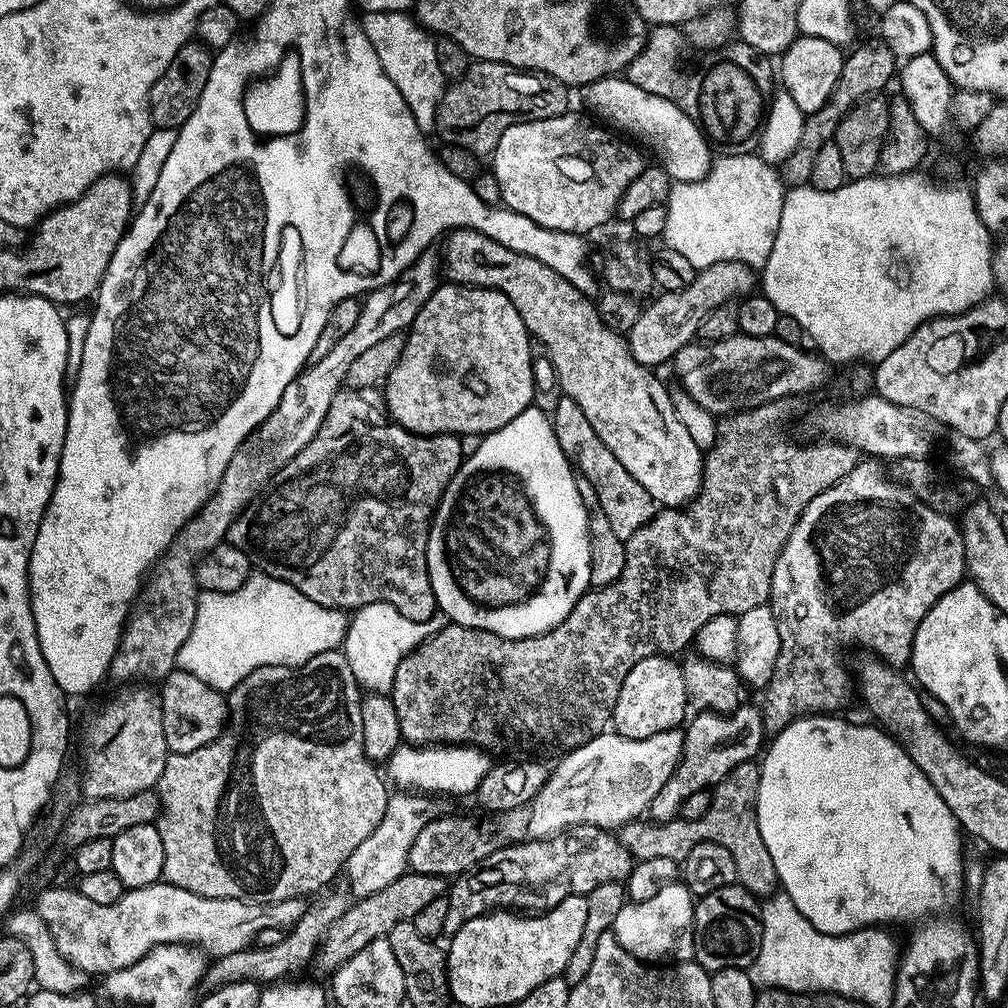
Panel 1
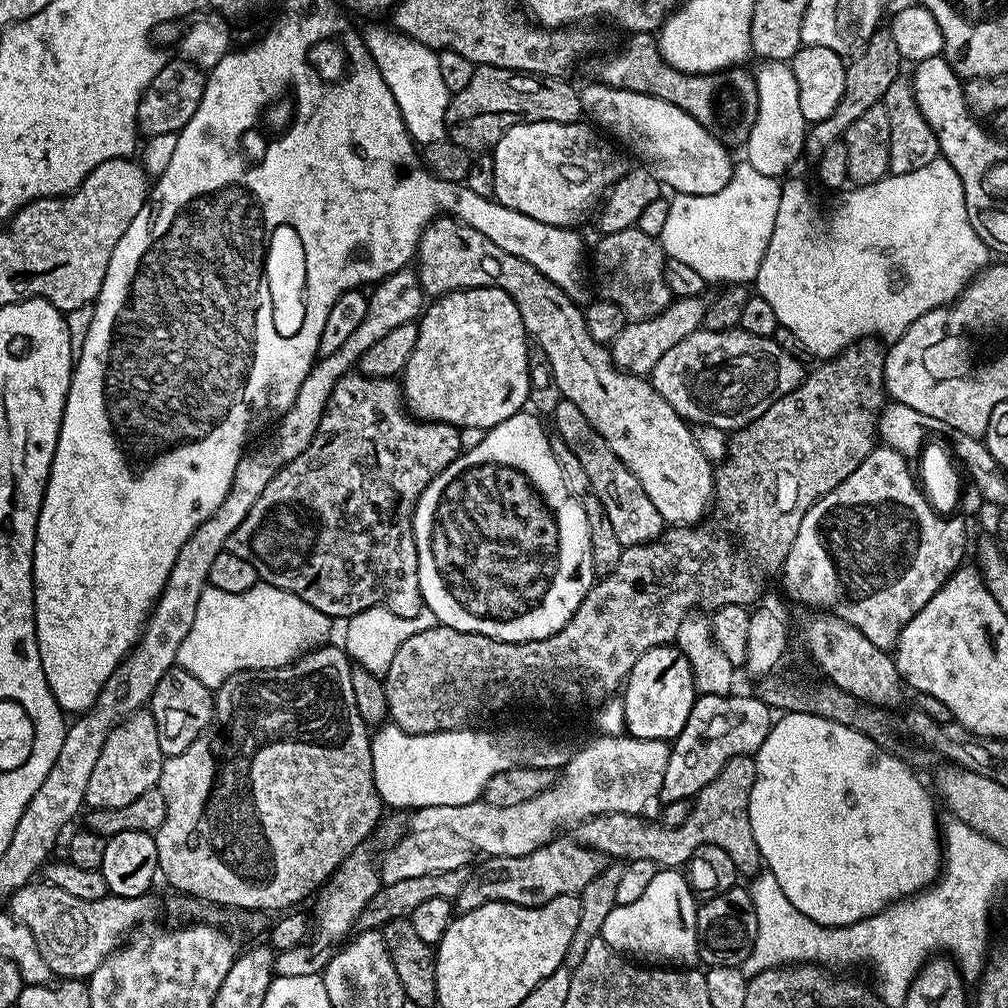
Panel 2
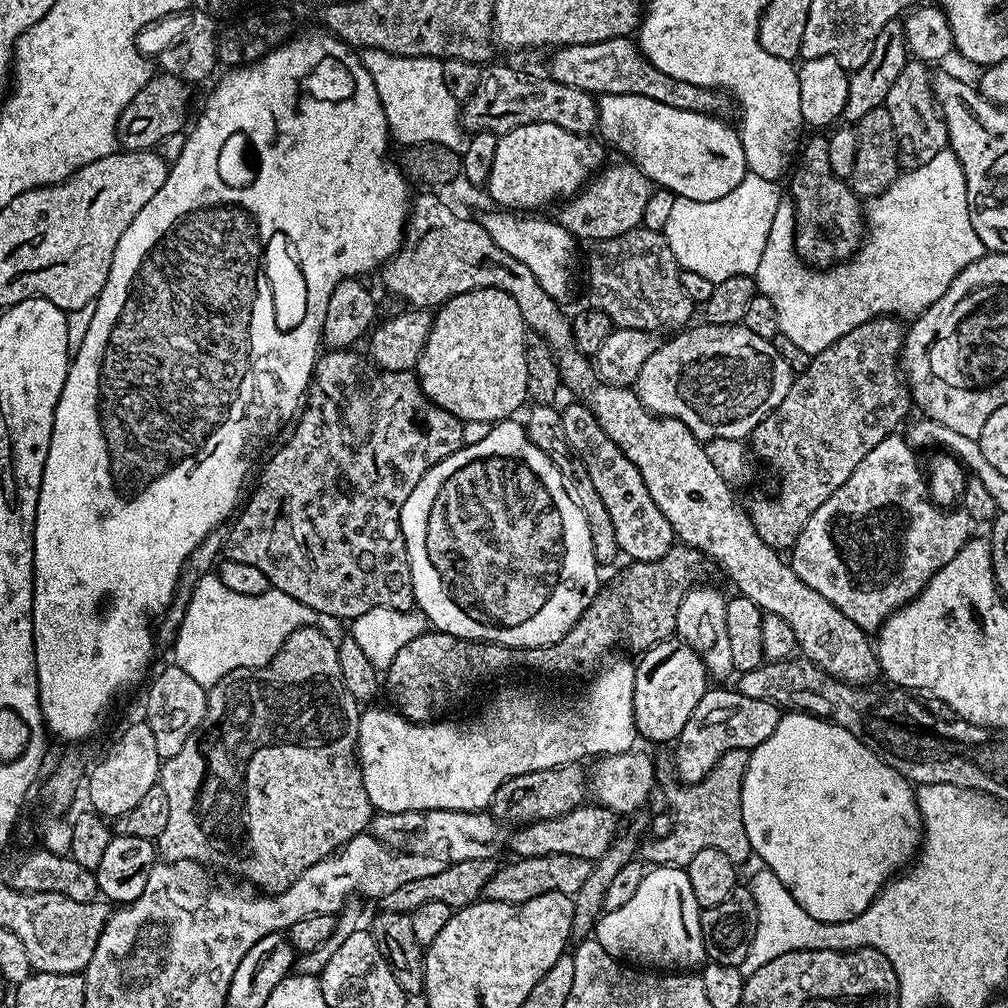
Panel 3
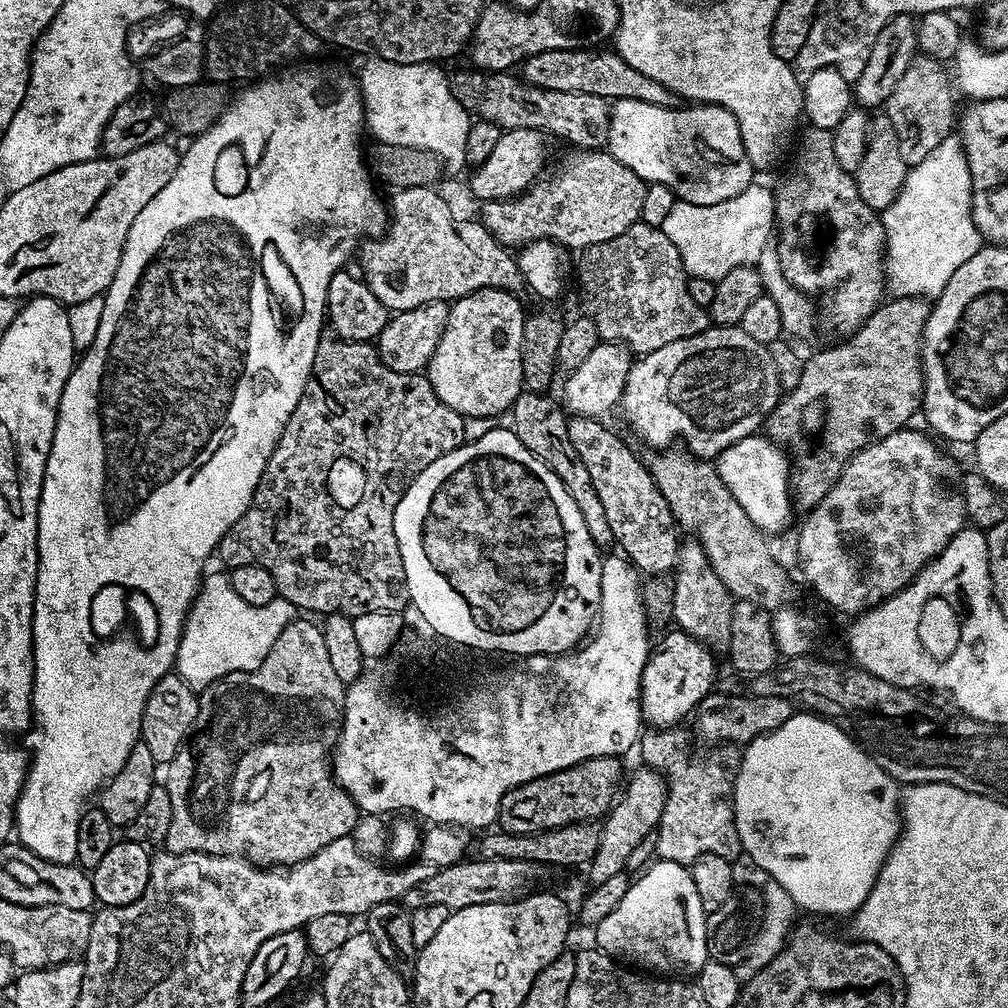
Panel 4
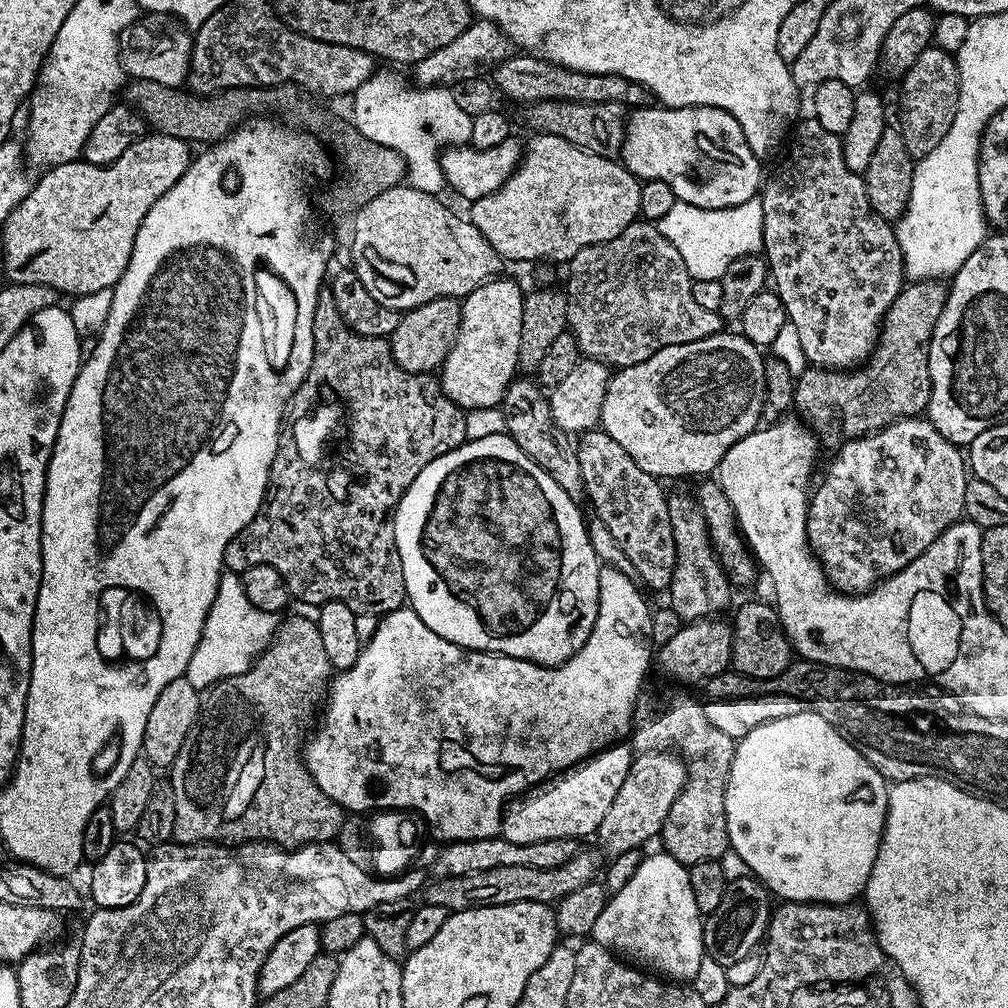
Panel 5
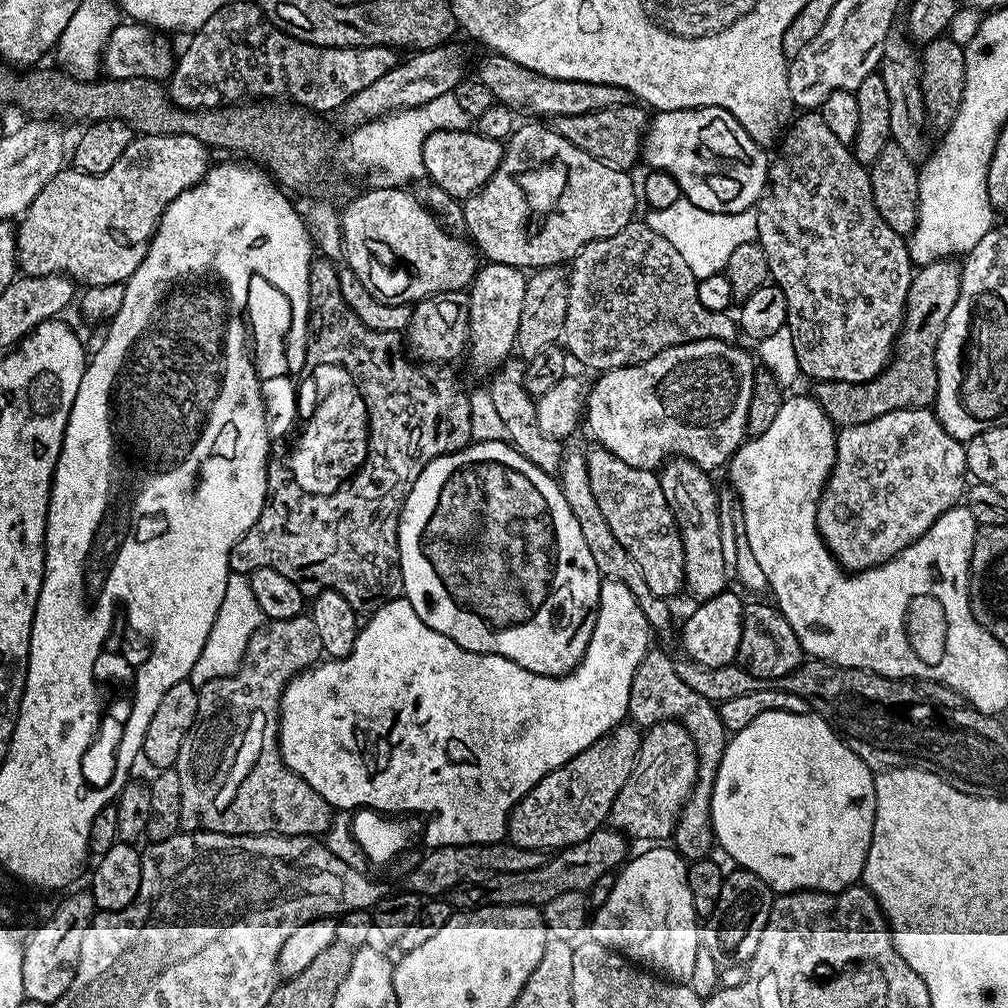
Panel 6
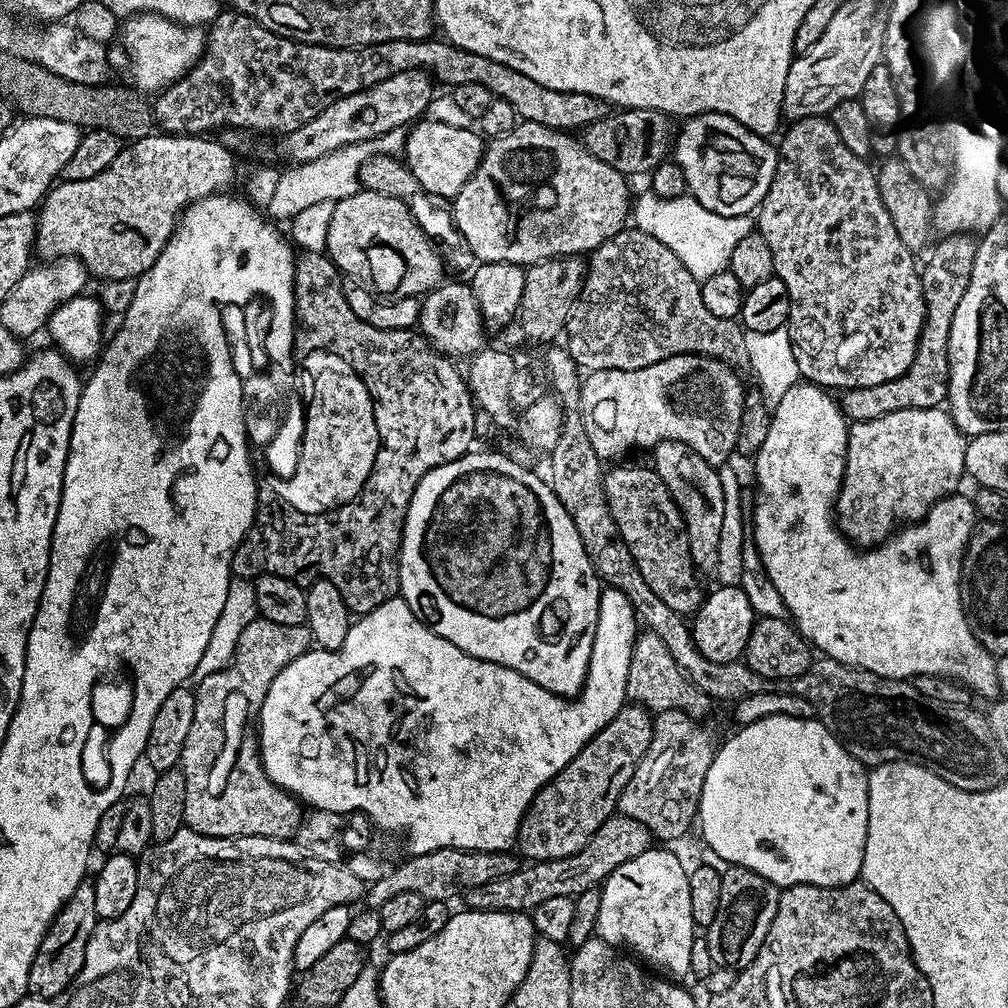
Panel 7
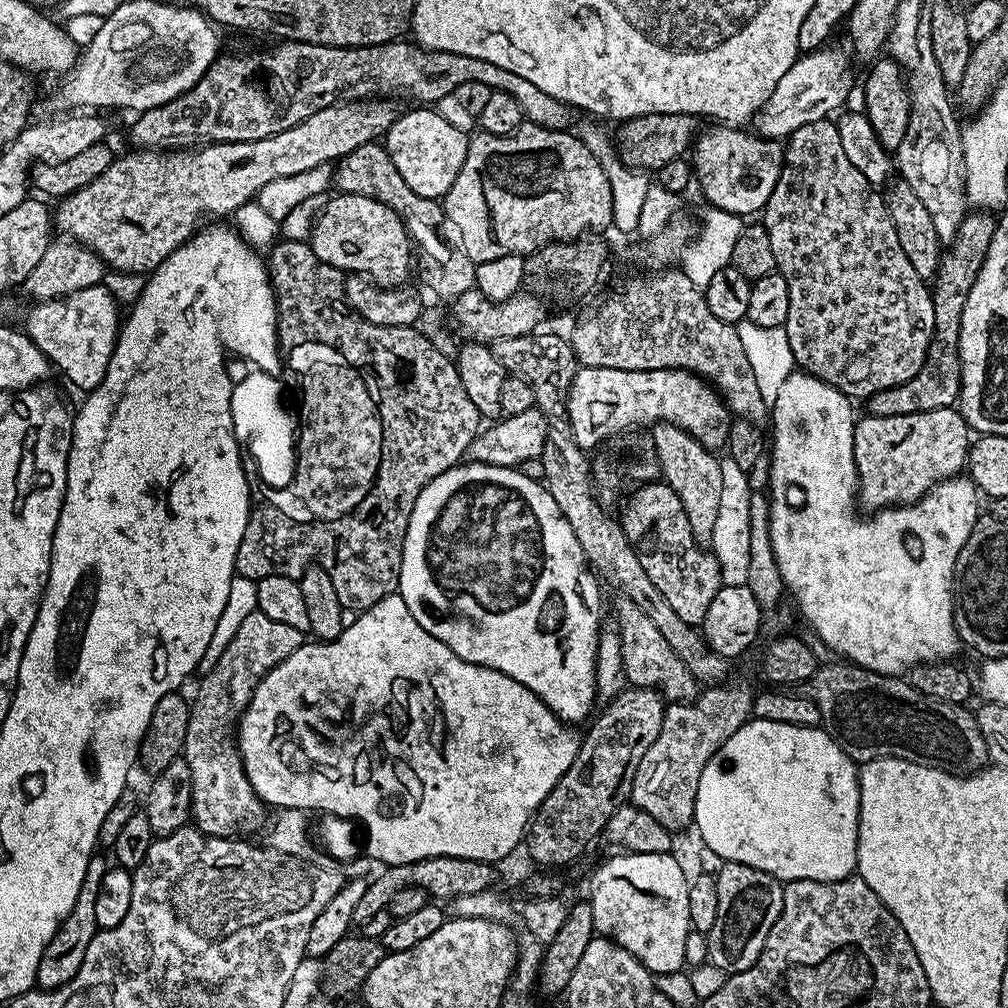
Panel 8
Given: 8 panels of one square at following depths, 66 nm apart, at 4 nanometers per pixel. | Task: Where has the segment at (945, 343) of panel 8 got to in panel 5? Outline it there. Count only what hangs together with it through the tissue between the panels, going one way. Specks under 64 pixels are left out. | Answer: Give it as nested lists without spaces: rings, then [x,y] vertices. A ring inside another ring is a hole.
[[[940,280],[905,283],[884,315],[880,338],[867,361],[851,370],[809,366],[799,373],[794,408],[816,433],[819,443],[831,450],[845,440],[856,440],[890,426],[896,420],[916,418],[930,402],[928,351],[934,326],[946,306],[948,289]]]

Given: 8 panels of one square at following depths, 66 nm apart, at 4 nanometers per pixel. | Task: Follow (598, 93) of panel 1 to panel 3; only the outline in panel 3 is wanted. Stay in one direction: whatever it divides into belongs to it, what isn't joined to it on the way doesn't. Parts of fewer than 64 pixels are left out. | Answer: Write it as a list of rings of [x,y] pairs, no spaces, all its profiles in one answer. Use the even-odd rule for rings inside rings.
[[[634,94],[599,97],[598,132],[624,155],[621,157],[640,168],[653,185],[670,190],[682,199],[714,202],[734,190],[748,172],[740,133],[733,125],[731,128],[723,119],[704,112],[678,110],[654,102],[654,98]]]

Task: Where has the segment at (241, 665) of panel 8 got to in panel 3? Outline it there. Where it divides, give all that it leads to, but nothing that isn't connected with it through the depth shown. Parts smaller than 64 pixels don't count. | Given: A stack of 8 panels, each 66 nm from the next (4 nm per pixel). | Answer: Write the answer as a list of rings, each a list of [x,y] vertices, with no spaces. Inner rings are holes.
[[[309,626],[307,628],[299,628],[294,630],[294,634],[290,634],[286,638],[286,642],[278,650],[278,654],[268,663],[261,668],[239,668],[230,674],[226,674],[222,678],[218,678],[218,682],[214,682],[212,687],[207,689],[208,701],[206,702],[206,714],[202,718],[200,725],[190,734],[190,738],[186,738],[186,742],[182,746],[182,750],[178,750],[178,754],[174,754],[169,760],[163,761],[163,776],[162,785],[166,790],[166,795],[170,800],[170,816],[167,819],[166,830],[164,830],[158,839],[158,852],[165,861],[171,862],[173,860],[193,860],[196,864],[203,864],[209,869],[217,870],[221,868],[224,872],[229,872],[232,876],[241,876],[244,881],[249,885],[255,886],[261,893],[275,894],[287,890],[298,877],[304,873],[310,866],[314,866],[319,860],[324,860],[326,857],[337,852],[346,842],[350,842],[350,838],[361,835],[367,829],[368,824],[371,822],[374,809],[370,798],[366,794],[366,786],[360,777],[360,765],[358,763],[358,749],[356,747],[356,739],[358,738],[358,726],[360,725],[360,713],[362,711],[361,705],[350,694],[350,690],[346,690],[346,682],[342,682],[342,670],[338,667],[338,654],[336,653],[337,641],[331,640],[324,632],[319,632],[319,627]]]

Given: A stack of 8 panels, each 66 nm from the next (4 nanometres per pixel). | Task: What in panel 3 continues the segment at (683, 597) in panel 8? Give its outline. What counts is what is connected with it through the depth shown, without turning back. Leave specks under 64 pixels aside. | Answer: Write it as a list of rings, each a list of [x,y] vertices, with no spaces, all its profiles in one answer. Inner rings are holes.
[[[583,402],[563,405],[560,408],[562,418],[562,434],[566,434],[566,442],[572,447],[572,454],[583,464],[586,474],[590,474],[590,482],[594,482],[594,490],[606,505],[610,518],[614,521],[614,534],[618,538],[621,553],[632,562],[649,564],[662,558],[674,546],[674,537],[670,522],[666,522],[666,514],[654,506],[654,498],[650,498],[650,490],[646,490],[646,482],[642,482],[642,474],[638,474],[638,466],[622,454],[622,450],[598,426],[594,414]]]

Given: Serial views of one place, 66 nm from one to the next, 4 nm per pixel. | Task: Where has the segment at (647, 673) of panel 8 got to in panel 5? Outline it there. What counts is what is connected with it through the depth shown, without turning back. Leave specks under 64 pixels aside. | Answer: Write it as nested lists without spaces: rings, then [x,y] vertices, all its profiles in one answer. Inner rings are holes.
[[[676,696],[665,706],[664,712],[660,712],[659,706],[651,704],[647,698],[636,701],[636,707],[632,710],[630,744],[637,753],[675,750],[688,772],[678,798],[674,798],[674,806],[670,806],[670,814],[666,814],[662,833],[663,851],[685,866],[703,860],[720,860],[724,855],[729,855],[724,791],[737,741],[711,724],[701,701]]]

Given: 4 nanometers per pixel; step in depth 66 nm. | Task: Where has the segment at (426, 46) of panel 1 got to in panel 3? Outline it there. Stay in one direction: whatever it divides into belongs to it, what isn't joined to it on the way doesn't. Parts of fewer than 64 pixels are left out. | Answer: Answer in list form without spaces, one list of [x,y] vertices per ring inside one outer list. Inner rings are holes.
[[[366,48],[360,52],[360,61],[366,66],[370,78],[374,78],[374,86],[378,90],[378,98],[382,102],[382,110],[386,114],[388,130],[393,141],[400,146],[438,143],[441,146],[459,149],[462,144],[462,108],[446,90],[446,82],[442,78],[442,63],[435,56],[399,56],[386,50]]]

